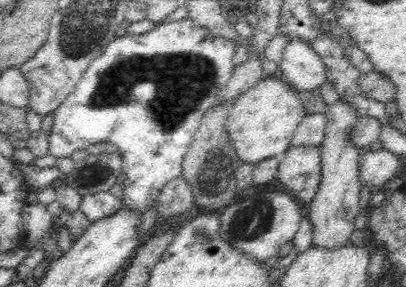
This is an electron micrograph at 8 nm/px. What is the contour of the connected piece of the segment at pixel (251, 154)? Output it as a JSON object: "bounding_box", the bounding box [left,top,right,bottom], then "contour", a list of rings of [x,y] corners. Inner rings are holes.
{"bounding_box":[226,74,304,163],"contour":[[[279,74],[266,77],[248,89],[230,107],[226,117],[226,132],[240,163],[258,163],[288,151],[295,129],[304,119],[304,104],[290,83],[280,79]]]}

